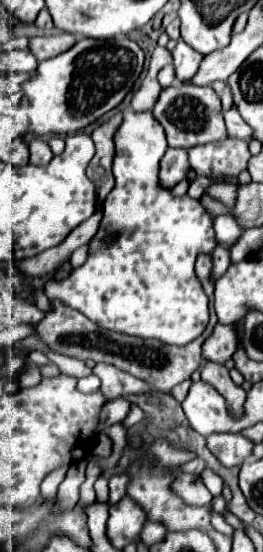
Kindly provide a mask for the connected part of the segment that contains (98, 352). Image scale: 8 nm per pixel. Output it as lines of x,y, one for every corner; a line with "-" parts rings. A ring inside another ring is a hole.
203,255
197,259
197,267
195,267
195,273
199,277
199,281
203,283
203,291
209,295
209,313
211,313
211,319
209,319
209,325
207,329
203,331
201,337
197,337
195,341
191,341
189,345
185,347
153,347
153,341
151,339
139,339
139,337
131,337
131,335
121,335
121,333
115,333
115,331
107,331
99,325
95,325
93,321
89,321
83,313
71,309
71,307
65,307
61,303
51,303
53,305
53,311
45,315
45,319
41,323
35,325
37,329
37,335
57,353
63,353
63,355
69,355
69,357
75,357
75,359
93,359
95,363
99,361
105,361
105,363
111,363
115,365
117,369
121,371
127,371
131,373
133,377
139,377
141,381
147,381
147,385
151,385
151,389
157,389
157,391
171,391
177,383
185,381
191,377
191,373
201,367
203,359
201,359
201,343
207,339
207,335
213,331
215,323
217,323
217,317
215,317
215,311
213,311
213,283
209,279
211,275
211,257

